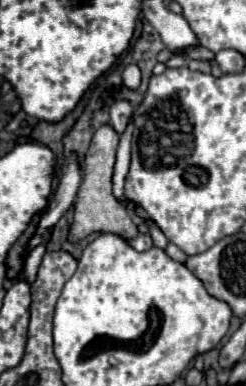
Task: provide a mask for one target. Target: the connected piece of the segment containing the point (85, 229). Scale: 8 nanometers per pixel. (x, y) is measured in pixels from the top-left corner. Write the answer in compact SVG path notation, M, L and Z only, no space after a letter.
M101 126L91 140L91 146L85 154L85 164L83 164L83 182L81 188L77 192L77 202L75 202L75 216L73 216L73 224L69 230L69 240L77 242L93 232L113 232L119 234L121 238L129 240L135 238L137 226L133 224L133 220L129 218L125 206L113 196L111 192L111 176L113 176L113 166L115 166L115 152L117 152L117 144L119 144L119 134L109 126Z

